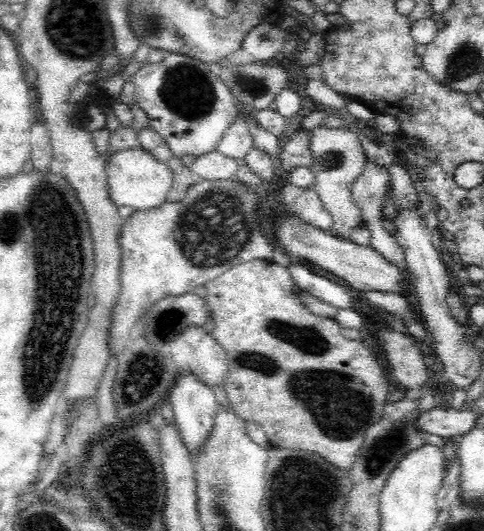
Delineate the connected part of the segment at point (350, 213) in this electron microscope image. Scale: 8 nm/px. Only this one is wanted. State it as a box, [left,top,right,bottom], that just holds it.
[309,127,367,238]

